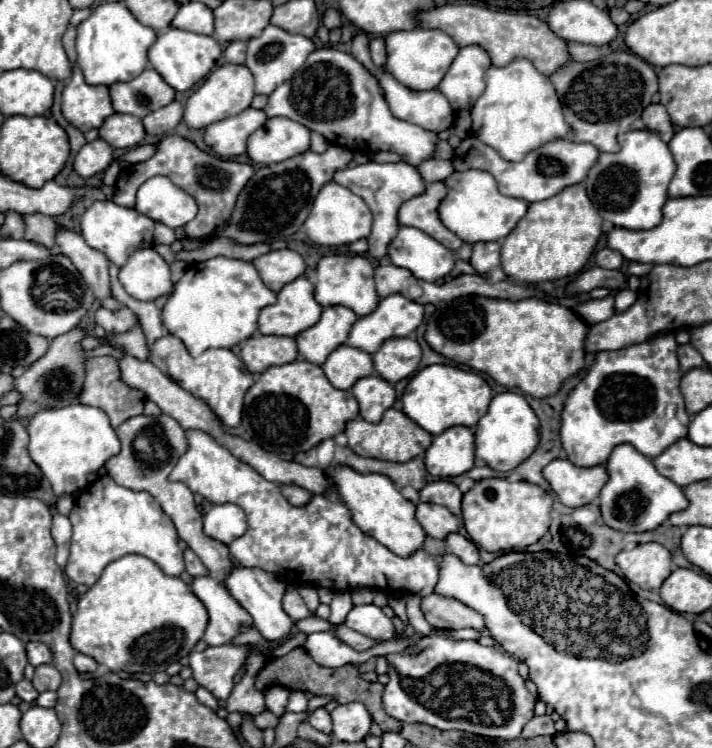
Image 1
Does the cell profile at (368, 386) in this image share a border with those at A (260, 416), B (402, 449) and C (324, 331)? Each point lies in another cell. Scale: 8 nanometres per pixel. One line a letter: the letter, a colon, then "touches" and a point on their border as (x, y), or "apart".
A: touches (357, 402)
B: touches (376, 421)
C: apart

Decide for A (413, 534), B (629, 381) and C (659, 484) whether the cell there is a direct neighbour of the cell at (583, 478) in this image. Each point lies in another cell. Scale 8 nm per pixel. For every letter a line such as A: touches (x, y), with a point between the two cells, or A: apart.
A: apart
B: touches (580, 465)
C: touches (604, 483)

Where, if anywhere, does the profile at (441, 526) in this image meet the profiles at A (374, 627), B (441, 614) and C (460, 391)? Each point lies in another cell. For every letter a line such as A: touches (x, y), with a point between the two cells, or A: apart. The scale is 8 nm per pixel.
A: apart
B: apart
C: apart

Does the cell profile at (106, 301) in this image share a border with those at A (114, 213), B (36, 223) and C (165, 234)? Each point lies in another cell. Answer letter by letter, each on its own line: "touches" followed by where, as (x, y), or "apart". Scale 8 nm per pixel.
A: touches (93, 247)
B: touches (55, 237)
C: apart

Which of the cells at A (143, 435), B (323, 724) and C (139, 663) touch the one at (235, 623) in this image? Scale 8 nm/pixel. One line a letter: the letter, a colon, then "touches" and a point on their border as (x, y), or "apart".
A: touches (215, 580)
B: apart
C: touches (204, 608)

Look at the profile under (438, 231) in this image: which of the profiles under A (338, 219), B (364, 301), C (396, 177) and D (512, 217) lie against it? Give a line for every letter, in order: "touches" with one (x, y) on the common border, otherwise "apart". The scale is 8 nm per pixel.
A: apart
B: apart
C: touches (404, 201)
D: touches (439, 216)

